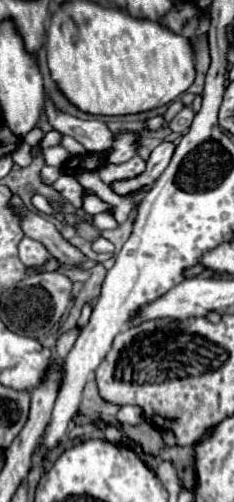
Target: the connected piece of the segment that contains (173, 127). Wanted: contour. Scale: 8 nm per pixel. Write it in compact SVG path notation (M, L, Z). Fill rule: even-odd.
M184 107L171 121L169 128L172 132L181 133L190 127L195 116L195 112L191 107Z

